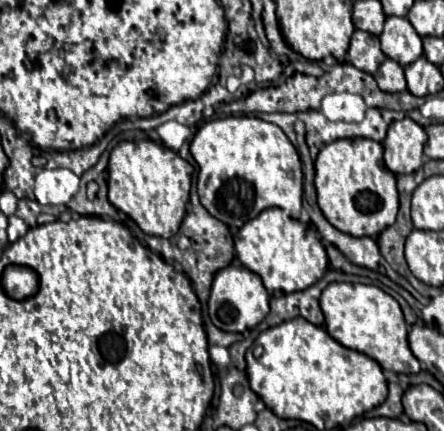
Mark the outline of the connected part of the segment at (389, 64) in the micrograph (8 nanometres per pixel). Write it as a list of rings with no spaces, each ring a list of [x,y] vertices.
[[[385,59],[381,63],[381,69],[377,69],[377,73],[373,77],[375,77],[377,85],[387,93],[399,93],[399,91],[407,89],[403,67],[393,59]]]

